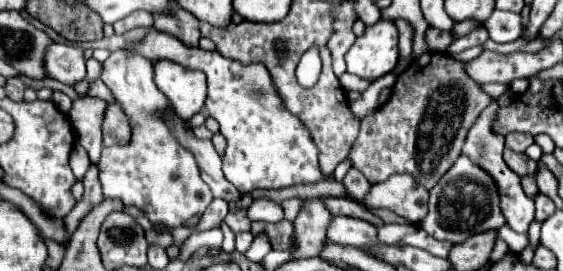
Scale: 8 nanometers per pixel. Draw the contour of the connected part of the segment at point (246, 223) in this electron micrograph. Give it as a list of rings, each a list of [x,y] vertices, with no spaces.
[[[239,211],[239,213],[227,213],[225,223],[231,227],[231,231],[233,231],[233,233],[249,231],[249,229],[251,229],[251,221],[247,219],[245,211]]]

